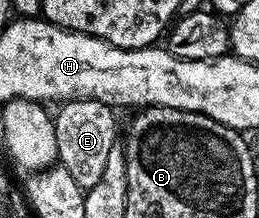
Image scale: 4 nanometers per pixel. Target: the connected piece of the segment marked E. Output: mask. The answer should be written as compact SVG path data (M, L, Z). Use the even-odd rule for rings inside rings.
M69 99L55 112L56 153L59 166L64 167L85 189L92 187L102 178L102 168L110 149L118 142L116 135L117 112L102 101L93 99Z

